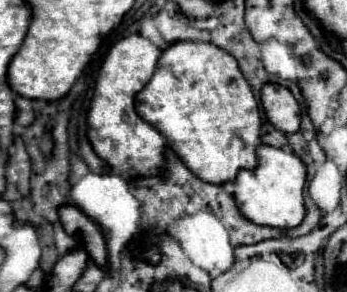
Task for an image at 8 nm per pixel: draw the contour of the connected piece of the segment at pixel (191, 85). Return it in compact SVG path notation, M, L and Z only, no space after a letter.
M180 41L162 51L152 79L136 97L136 113L166 137L172 151L202 181L228 183L236 179L238 169L254 169L256 165L256 147L260 143L258 103L236 59L212 43Z

